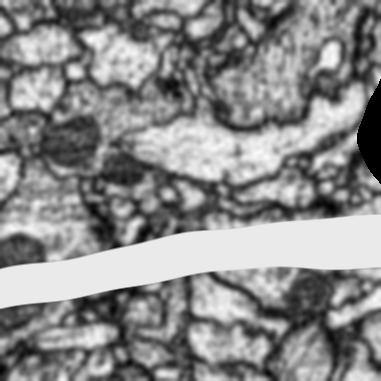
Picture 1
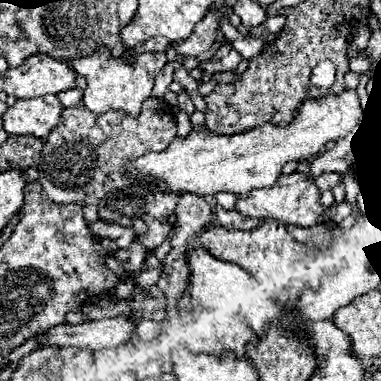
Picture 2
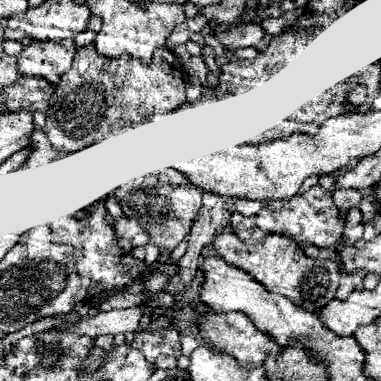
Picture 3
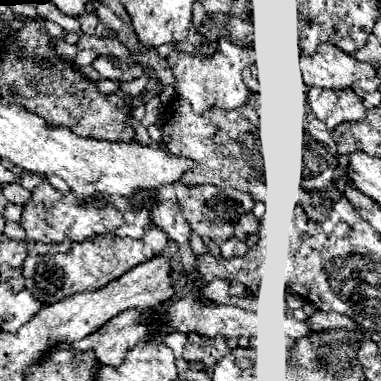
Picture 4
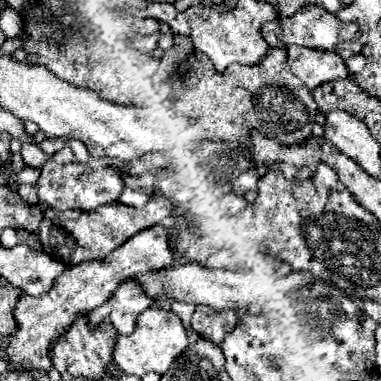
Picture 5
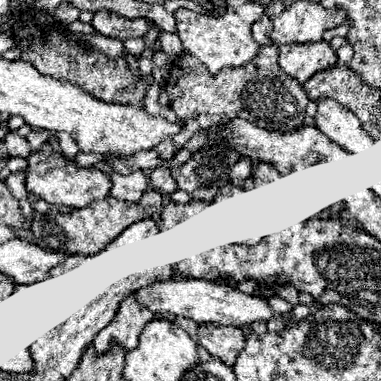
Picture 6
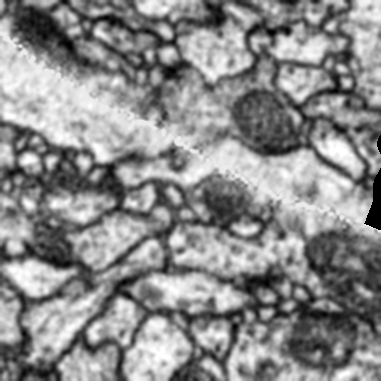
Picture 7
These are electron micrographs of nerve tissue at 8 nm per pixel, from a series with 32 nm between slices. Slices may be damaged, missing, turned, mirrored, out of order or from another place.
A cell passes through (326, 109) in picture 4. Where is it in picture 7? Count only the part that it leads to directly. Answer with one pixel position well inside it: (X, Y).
(300, 83)

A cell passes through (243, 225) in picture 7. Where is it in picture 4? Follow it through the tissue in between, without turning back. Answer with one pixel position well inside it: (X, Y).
(232, 247)

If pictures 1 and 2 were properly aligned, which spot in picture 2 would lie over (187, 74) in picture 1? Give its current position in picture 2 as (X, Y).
(180, 95)

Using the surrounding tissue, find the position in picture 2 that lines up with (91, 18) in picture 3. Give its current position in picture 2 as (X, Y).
(76, 76)

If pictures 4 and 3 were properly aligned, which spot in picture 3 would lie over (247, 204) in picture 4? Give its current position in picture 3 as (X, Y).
(127, 205)

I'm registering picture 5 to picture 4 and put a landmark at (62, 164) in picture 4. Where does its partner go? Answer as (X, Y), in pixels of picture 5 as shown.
(85, 130)

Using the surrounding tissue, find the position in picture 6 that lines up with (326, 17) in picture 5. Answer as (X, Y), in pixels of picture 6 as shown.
(313, 8)

